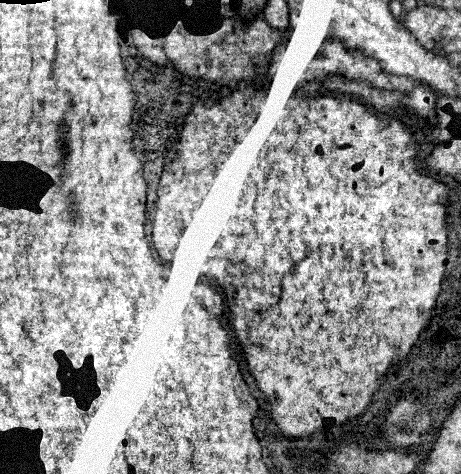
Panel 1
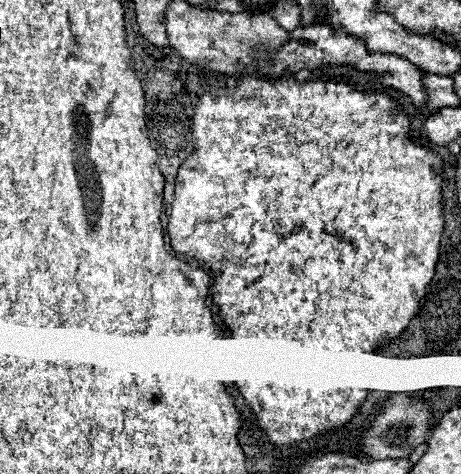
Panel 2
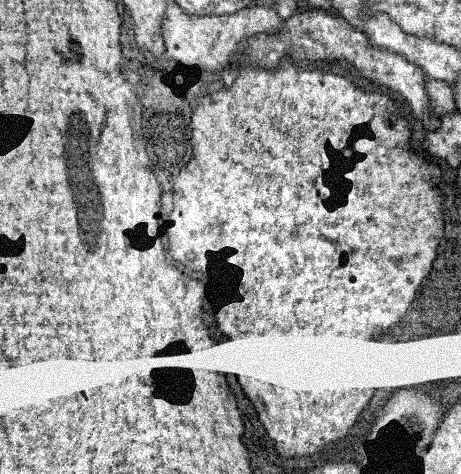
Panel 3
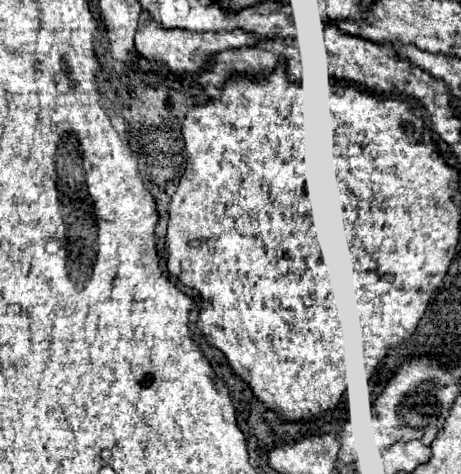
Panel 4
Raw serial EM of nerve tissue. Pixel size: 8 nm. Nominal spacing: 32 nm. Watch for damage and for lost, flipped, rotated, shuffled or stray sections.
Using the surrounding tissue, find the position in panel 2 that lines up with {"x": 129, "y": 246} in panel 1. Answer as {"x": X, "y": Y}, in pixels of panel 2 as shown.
{"x": 144, "y": 236}

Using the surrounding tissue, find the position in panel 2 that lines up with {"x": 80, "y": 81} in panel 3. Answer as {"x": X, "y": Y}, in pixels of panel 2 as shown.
{"x": 82, "y": 75}

